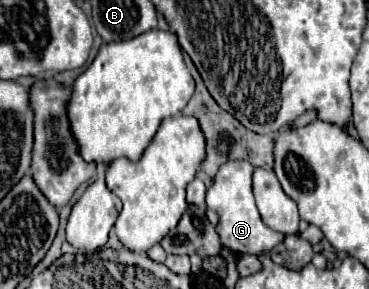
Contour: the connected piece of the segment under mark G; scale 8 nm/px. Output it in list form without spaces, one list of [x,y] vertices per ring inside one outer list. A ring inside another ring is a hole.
[[[228,161],[220,167],[212,187],[206,191],[206,205],[212,211],[216,211],[220,217],[216,225],[216,233],[220,235],[222,247],[234,253],[258,255],[262,251],[274,249],[280,241],[284,241],[282,233],[270,229],[260,219],[260,213],[256,209],[254,195],[252,195],[252,165],[248,165],[248,161]]]

